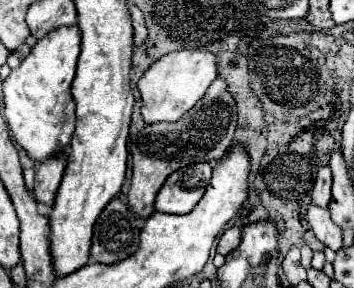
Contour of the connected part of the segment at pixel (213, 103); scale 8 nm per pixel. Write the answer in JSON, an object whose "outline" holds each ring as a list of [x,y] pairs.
{"outline":[[[217,77],[203,95],[203,99],[197,101],[195,109],[191,109],[179,121],[147,125],[139,135],[131,137],[129,143],[133,159],[133,179],[129,187],[131,209],[139,217],[149,217],[155,211],[153,201],[157,191],[173,171],[199,161],[219,161],[231,147],[235,125],[237,125],[235,101],[225,89],[225,81]]]}

